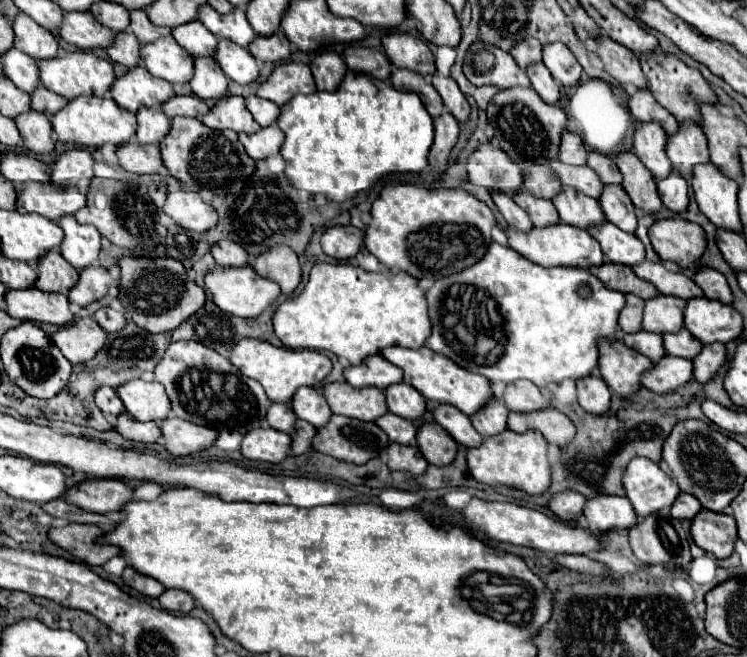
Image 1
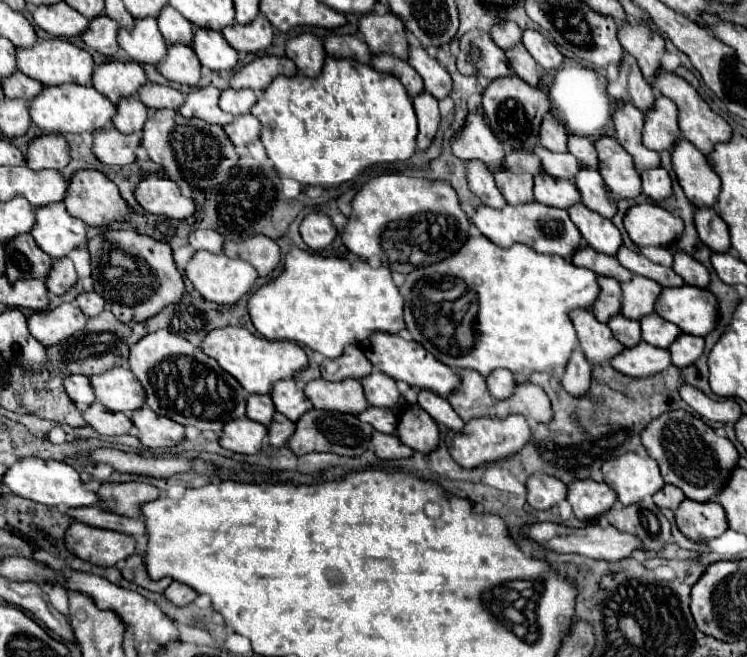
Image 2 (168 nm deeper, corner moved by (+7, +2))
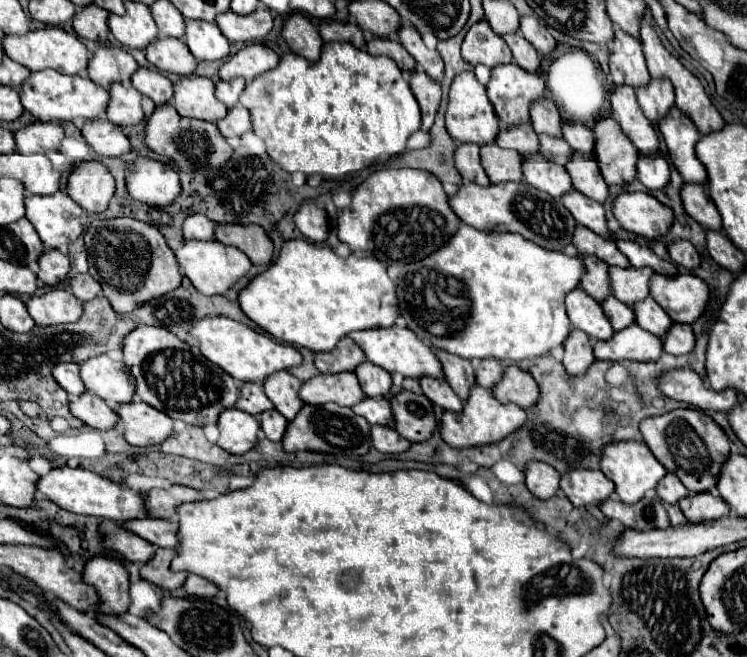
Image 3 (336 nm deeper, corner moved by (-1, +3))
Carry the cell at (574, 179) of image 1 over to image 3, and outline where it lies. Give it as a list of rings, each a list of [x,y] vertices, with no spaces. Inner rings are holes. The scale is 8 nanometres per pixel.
[[[538,135],[540,141],[540,153],[546,159],[554,159],[556,163],[566,163],[570,159],[570,145],[562,137],[550,137],[550,135]]]

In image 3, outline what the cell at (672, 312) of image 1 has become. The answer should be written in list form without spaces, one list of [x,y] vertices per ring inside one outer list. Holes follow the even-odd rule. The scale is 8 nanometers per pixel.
[[[610,267],[608,279],[610,279],[612,295],[632,307],[634,303],[638,303],[650,295],[648,281],[650,281],[652,273],[654,271],[650,267],[640,267],[640,269],[636,269],[636,267],[626,267],[626,269]]]

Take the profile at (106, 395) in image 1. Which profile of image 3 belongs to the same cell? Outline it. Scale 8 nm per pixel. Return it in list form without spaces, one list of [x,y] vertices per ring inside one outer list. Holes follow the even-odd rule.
[[[58,363],[52,367],[52,375],[54,375],[56,383],[68,393],[70,399],[74,399],[82,391],[86,391],[82,387],[82,379],[78,377],[78,365],[76,363]]]

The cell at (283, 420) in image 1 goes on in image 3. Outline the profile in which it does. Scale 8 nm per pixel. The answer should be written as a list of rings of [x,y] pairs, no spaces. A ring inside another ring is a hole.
[[[252,381],[252,383],[242,383],[240,385],[240,397],[238,397],[238,403],[234,407],[240,409],[240,411],[246,411],[250,415],[260,415],[262,411],[268,411],[274,405],[264,395],[262,383]]]

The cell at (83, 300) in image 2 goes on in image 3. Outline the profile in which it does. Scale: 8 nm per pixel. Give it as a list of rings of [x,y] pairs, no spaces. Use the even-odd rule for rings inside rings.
[[[78,273],[70,279],[70,291],[76,295],[80,301],[90,301],[102,293],[100,283],[90,275],[90,273]]]

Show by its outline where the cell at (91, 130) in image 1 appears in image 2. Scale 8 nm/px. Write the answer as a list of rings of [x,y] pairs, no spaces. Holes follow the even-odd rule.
[[[62,84],[62,86],[44,86],[44,92],[30,102],[30,118],[44,134],[82,134],[82,132],[100,132],[112,128],[112,118],[116,106],[106,100],[92,86]]]

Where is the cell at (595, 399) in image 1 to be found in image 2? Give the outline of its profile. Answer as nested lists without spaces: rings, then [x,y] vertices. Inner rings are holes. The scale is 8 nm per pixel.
[[[578,350],[578,352],[574,352],[574,356],[570,358],[570,364],[566,366],[562,386],[568,394],[582,398],[588,394],[590,384],[592,384],[592,366],[582,356],[582,350]]]

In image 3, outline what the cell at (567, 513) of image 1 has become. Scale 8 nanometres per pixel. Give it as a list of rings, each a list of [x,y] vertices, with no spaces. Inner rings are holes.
[[[528,461],[524,475],[526,475],[526,487],[538,499],[550,499],[552,495],[556,495],[558,483],[560,483],[560,473],[554,467],[550,467],[548,463]]]

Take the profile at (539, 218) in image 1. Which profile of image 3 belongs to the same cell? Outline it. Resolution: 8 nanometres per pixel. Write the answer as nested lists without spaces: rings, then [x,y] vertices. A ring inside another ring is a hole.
[[[496,143],[480,145],[480,161],[490,183],[506,183],[522,179],[522,157],[518,151],[502,149]]]

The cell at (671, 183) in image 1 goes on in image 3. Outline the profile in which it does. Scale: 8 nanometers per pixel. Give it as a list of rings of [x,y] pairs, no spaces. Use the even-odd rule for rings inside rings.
[[[662,155],[640,157],[636,167],[640,169],[640,173],[636,177],[640,177],[640,183],[644,183],[650,191],[666,187],[668,179],[670,179],[670,169]]]

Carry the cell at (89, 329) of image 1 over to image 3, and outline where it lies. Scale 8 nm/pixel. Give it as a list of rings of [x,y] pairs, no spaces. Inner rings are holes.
[[[56,287],[44,295],[32,295],[26,307],[36,325],[40,327],[74,323],[82,315],[82,303],[68,289],[62,287]]]

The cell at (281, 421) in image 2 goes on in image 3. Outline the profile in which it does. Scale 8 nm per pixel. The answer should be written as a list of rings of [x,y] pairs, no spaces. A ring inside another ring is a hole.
[[[270,409],[270,411],[260,413],[258,421],[260,421],[260,427],[262,427],[264,435],[270,441],[280,441],[282,435],[284,435],[284,431],[286,431],[286,423],[288,423],[276,409]]]

